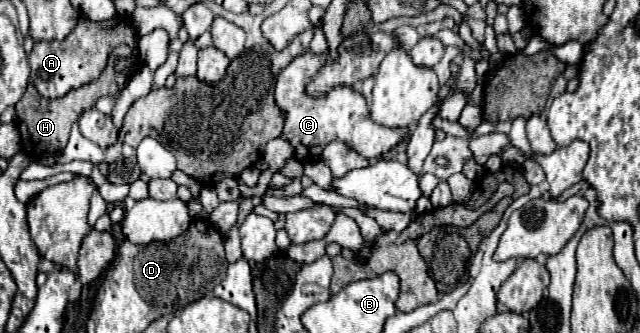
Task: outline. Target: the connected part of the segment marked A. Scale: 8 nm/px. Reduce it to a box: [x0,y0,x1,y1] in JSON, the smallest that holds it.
[29,19,137,99]

